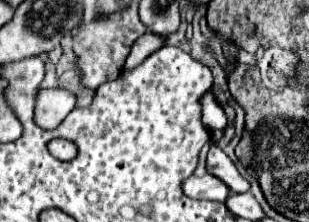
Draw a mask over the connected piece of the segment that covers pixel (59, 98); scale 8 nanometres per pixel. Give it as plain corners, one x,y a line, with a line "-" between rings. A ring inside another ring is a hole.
40,89
36,93
34,121
44,130
55,129
76,105
76,99
70,91
62,89
58,95
56,91
58,89
-
46,91
52,91
52,97
48,97

